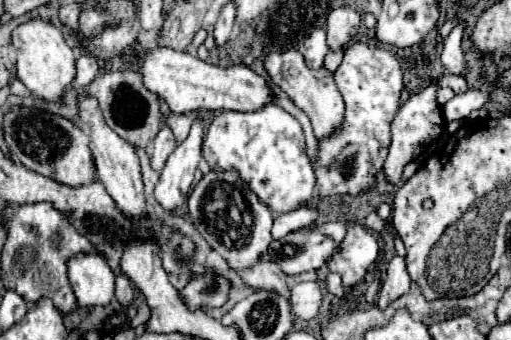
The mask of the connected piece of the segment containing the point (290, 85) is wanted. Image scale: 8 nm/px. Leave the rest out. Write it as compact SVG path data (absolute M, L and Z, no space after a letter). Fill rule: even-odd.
M273 47L271 53L265 57L265 69L269 73L269 79L281 87L289 99L307 113L307 117L311 119L313 131L317 139L325 139L331 137L341 125L343 125L343 115L345 115L345 103L343 97L339 95L339 89L333 81L333 73L327 71L325 67L321 67L319 71L313 71L305 65L301 53L295 47L289 47L285 51Z

